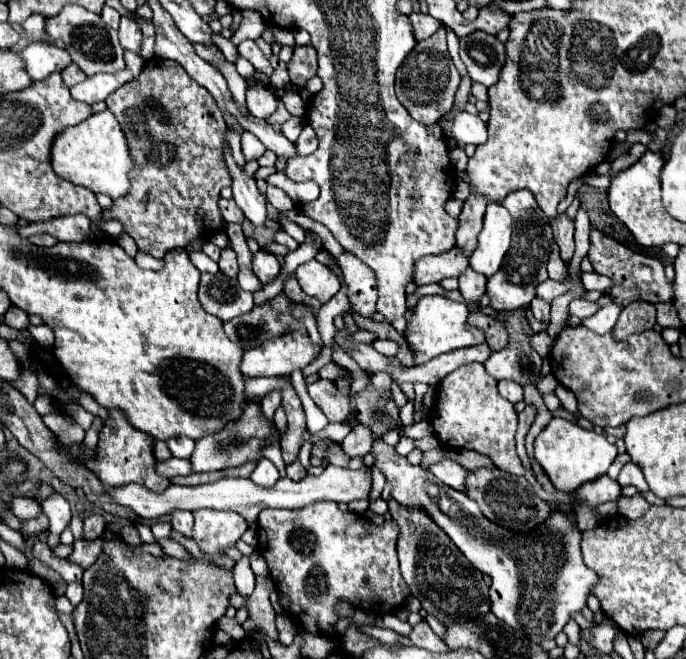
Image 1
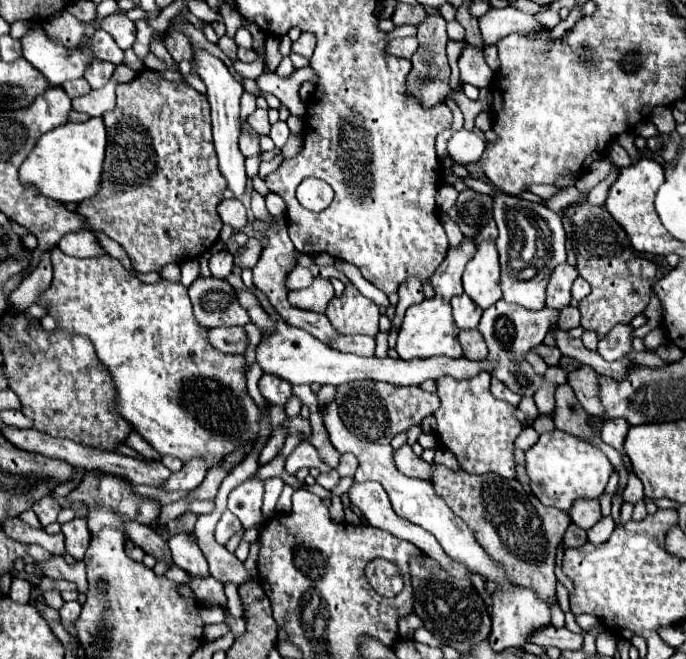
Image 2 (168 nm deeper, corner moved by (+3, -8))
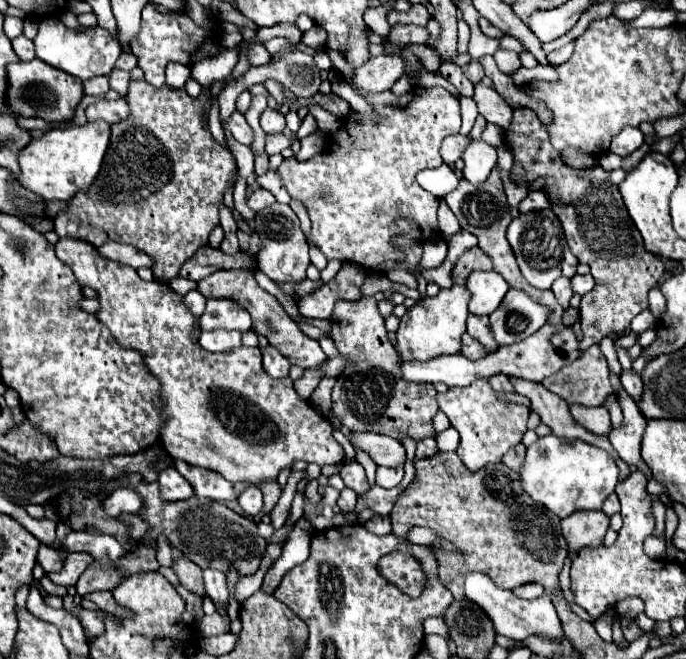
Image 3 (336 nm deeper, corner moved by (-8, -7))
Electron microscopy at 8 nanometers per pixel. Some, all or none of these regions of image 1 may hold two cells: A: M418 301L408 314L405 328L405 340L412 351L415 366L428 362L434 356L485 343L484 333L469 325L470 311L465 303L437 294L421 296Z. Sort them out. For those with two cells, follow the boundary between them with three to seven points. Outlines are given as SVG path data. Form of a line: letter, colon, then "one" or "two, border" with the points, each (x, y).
A: one

